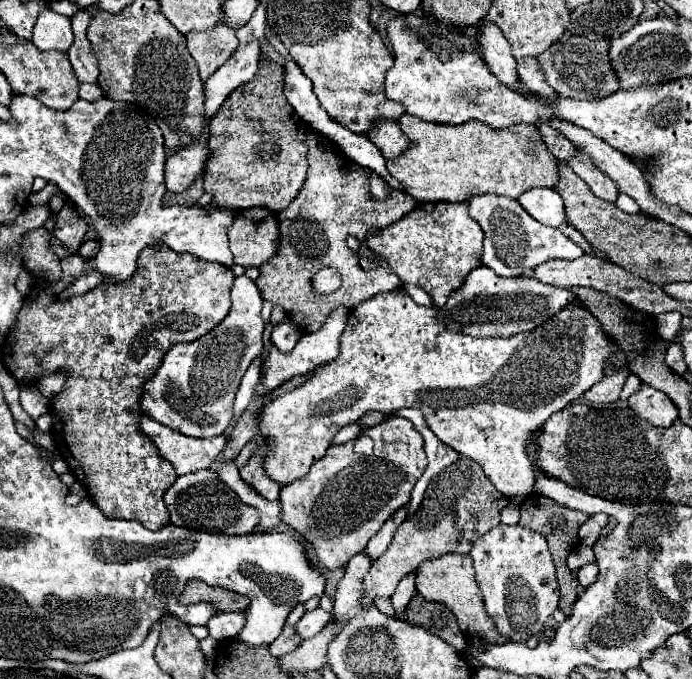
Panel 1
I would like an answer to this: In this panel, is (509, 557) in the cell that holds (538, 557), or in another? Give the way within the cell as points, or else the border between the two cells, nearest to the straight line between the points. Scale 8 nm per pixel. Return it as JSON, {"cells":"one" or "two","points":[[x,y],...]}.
{"cells":"one","points":[[524,562]]}

